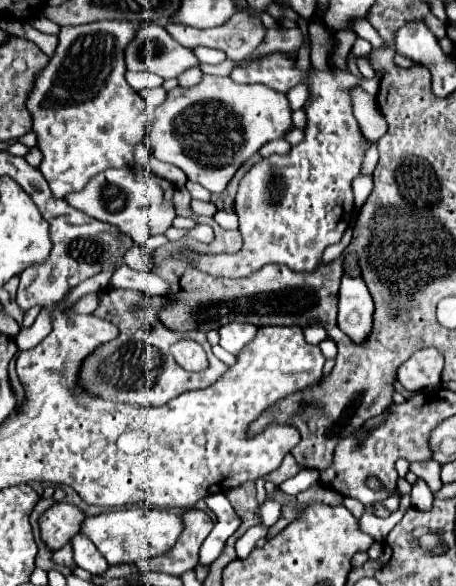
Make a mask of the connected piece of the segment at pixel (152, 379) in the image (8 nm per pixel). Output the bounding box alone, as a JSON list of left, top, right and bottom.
[78,287,228,407]

